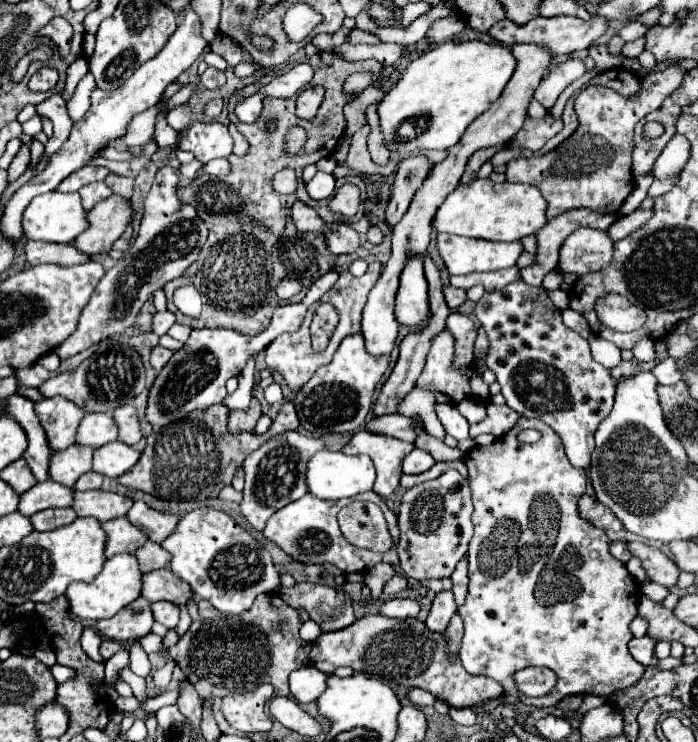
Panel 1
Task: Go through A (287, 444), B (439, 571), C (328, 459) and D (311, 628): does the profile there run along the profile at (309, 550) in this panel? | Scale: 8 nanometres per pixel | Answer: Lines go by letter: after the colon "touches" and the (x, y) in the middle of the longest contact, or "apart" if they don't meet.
A: touches (280, 509)
B: touches (397, 556)
C: touches (321, 497)
D: apart

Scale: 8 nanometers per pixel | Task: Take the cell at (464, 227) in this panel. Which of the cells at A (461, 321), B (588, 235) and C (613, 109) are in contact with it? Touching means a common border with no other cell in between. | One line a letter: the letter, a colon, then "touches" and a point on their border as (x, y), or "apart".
A: apart
B: apart
C: touches (539, 192)

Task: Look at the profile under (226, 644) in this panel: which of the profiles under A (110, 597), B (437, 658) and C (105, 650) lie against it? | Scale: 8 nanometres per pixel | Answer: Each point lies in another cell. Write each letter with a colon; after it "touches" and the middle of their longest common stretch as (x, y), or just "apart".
A: apart
B: touches (309, 653)
C: apart

